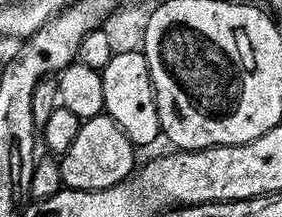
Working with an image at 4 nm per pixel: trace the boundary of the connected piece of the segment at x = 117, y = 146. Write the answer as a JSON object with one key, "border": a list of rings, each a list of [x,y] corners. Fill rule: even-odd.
{"border":[[[109,116],[86,117],[75,135],[75,143],[60,154],[61,184],[66,189],[106,189],[118,185],[134,172],[133,153],[135,146]]]}

